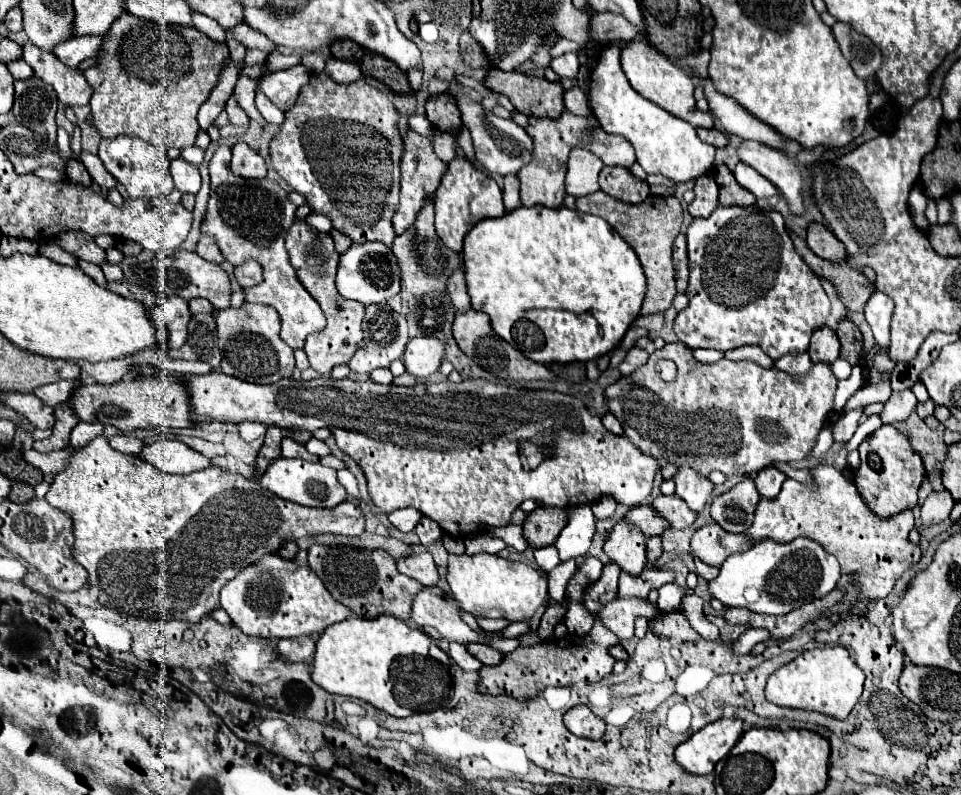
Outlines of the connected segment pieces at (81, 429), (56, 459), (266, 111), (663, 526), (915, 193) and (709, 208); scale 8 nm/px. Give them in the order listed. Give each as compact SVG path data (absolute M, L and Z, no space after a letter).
M79 422L73 432L71 432L71 444L75 446L85 446L87 440L93 440L95 436L103 434L103 426L101 424L89 424L89 422Z
M23 450L23 460L39 468L44 475L56 475L65 466L65 450L57 450L49 454L39 454L37 450Z
M257 90L257 98L255 98L255 104L257 104L257 110L261 112L261 116L269 122L269 124L277 124L281 126L283 120L285 120L285 114L283 110L279 110L267 96L261 94L261 90Z
M651 504L631 508L629 510L629 522L633 522L647 538L655 536L655 534L663 534L669 528L667 520L661 520L659 514L655 512L655 508L651 508Z
M915 186L911 190L911 196L909 196L909 208L911 208L911 216L915 220L915 224L919 224L923 230L929 228L929 222L925 218L925 204L927 204L927 198L925 194L921 192L919 186Z
M711 174L699 176L699 180L695 180L695 200L687 206L687 212L693 218L701 218L701 216L709 216L717 204L719 204L719 188L717 182Z

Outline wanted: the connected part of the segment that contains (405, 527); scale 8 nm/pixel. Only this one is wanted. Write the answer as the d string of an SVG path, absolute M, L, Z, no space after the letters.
M401 508L401 510L395 510L389 514L389 522L395 528L399 528L401 532L413 532L421 518L423 518L423 514L415 508Z

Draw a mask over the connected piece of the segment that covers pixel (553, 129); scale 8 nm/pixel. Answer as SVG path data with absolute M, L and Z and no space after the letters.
M563 110L559 118L535 118L529 116L529 126L525 128L529 136L533 138L533 158L531 164L525 164L517 176L521 180L521 204L523 206L547 206L547 208L561 208L565 198L565 172L567 172L567 160L569 152L573 148L587 148L591 150L605 166L623 166L631 168L635 162L635 152L631 144L621 138L603 132L599 126L591 126L587 116L575 116L569 110Z

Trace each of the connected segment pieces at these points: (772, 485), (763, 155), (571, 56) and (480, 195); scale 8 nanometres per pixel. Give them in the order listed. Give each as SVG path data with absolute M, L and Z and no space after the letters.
M775 466L771 468L763 468L763 472L759 472L755 476L755 486L759 490L759 494L763 498L775 498L781 490L781 484L785 482L785 474L781 470L777 470Z
M743 140L737 148L739 160L763 174L787 200L793 216L803 216L803 174L801 168L785 154L753 140Z
M569 52L569 54L563 54L563 56L555 58L555 60L551 62L551 68L553 68L559 76L575 78L575 76L577 76L577 70L579 70L577 54L575 54L575 52Z
M465 158L451 160L435 192L435 230L441 242L459 254L463 250L463 238L477 222L485 218L499 218L503 214L505 214L503 196L501 196L501 188L497 186L497 182L489 178L485 172L477 170Z

